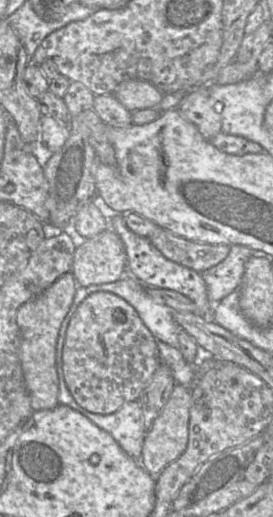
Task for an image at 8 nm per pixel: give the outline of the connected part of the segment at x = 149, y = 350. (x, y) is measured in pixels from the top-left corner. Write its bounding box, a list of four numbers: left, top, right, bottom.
[62,292,160,414]

